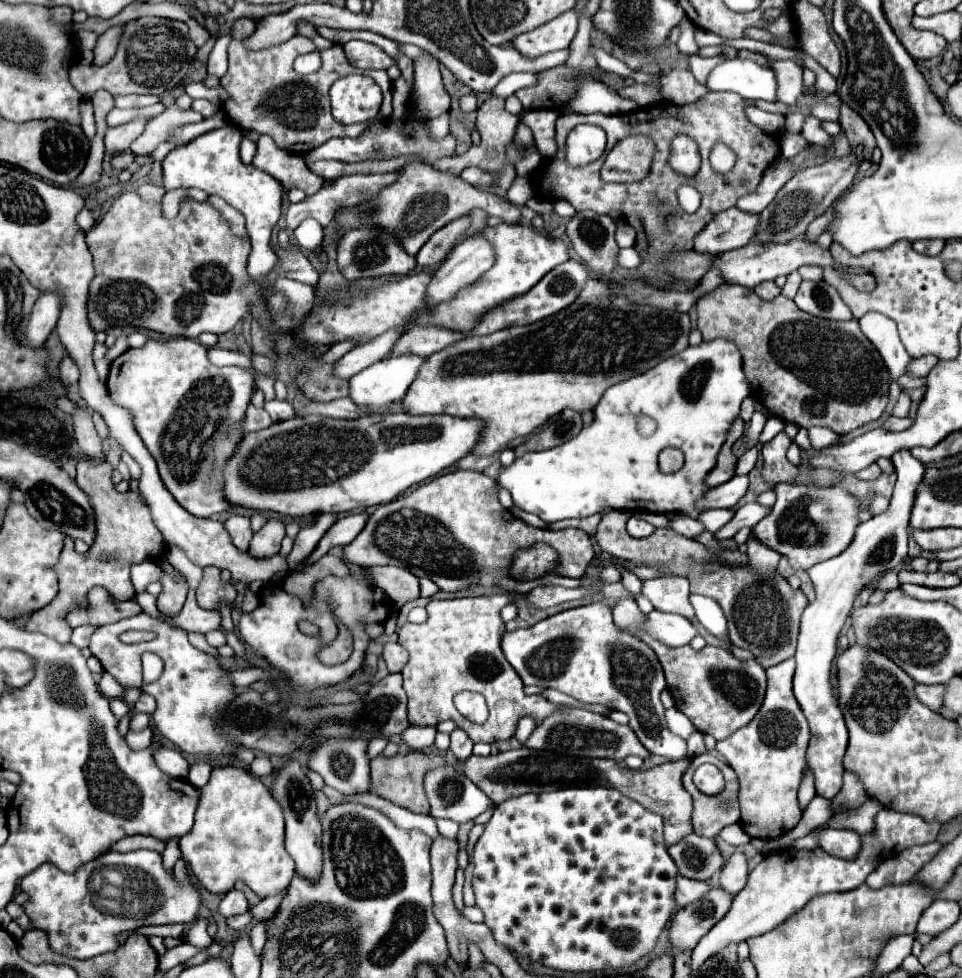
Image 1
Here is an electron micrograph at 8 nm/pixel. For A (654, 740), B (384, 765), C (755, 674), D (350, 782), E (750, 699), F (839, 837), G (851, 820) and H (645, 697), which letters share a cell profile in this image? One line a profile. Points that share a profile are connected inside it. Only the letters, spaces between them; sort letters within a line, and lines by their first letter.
A H
B
C E
D
F
G

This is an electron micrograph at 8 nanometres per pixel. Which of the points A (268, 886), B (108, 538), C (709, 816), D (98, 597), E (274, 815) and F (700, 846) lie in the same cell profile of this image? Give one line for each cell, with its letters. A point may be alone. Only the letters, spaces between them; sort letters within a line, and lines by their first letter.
A E
B
C
D
F

